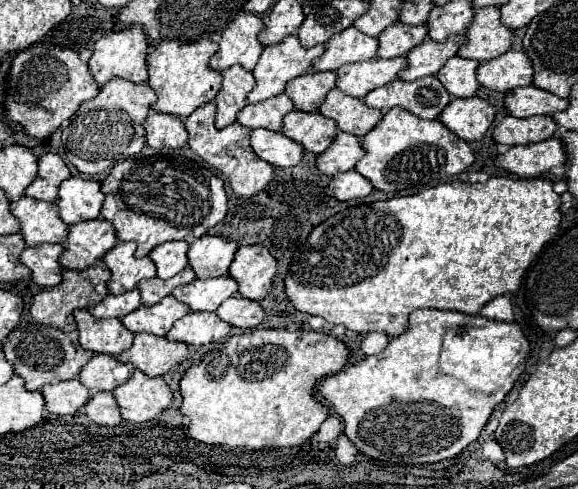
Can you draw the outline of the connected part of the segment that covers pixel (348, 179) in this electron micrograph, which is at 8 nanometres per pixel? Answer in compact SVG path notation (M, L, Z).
M355 169L333 177L333 181L329 183L329 195L333 195L339 201L361 199L367 197L371 191L373 185L369 185L369 181L365 181L365 177L361 177L361 173L357 173Z

